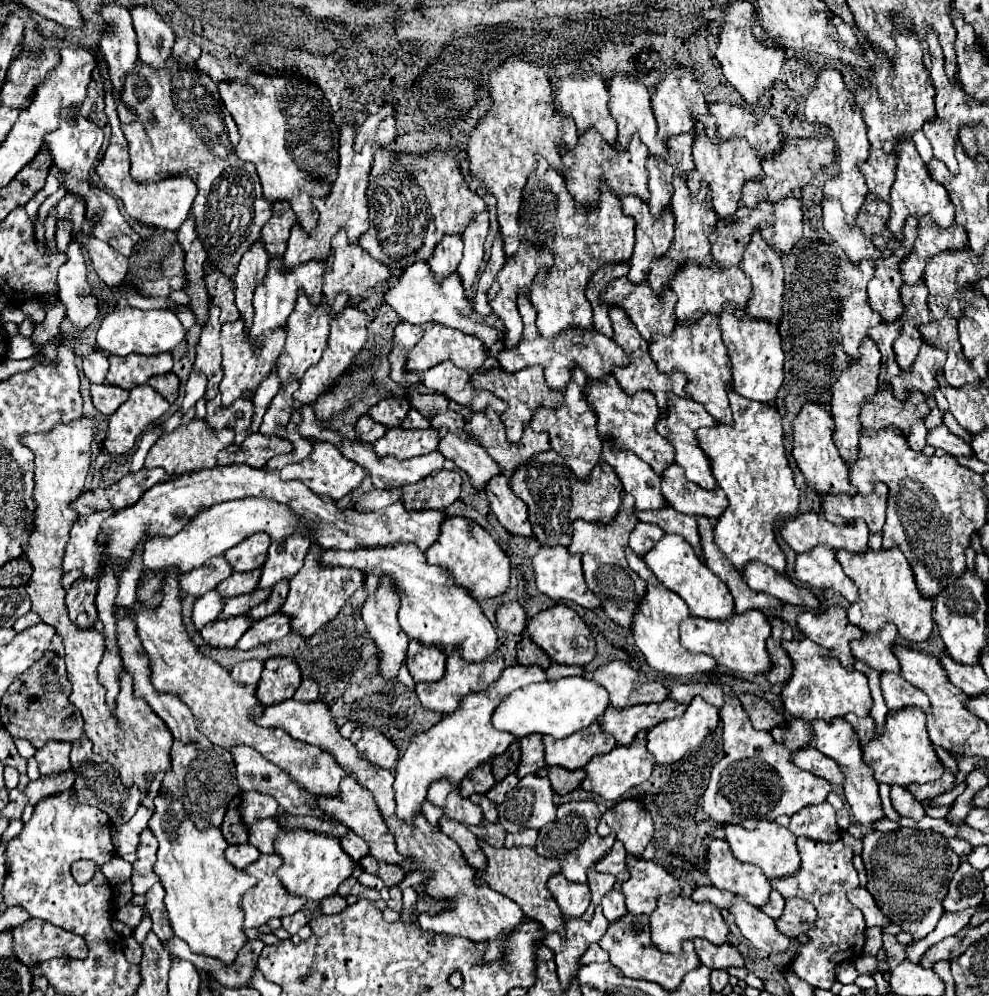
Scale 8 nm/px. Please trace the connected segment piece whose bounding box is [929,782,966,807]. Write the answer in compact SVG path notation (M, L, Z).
M963 782L961 784L959 784L958 786L956 786L953 790L951 790L950 792L947 792L943 795L939 795L938 797L936 797L935 799L933 799L929 806L931 807L939 807L939 806L945 806L945 805L949 805L951 803L953 803L955 801L955 799L963 793L963 791L966 788L966 783Z

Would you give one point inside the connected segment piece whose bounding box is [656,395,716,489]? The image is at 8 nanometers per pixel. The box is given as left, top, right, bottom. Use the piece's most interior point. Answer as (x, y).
(685, 417)

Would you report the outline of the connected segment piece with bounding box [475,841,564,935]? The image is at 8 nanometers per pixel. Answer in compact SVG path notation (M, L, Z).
M480 841L480 847L488 859L486 873L475 880L476 885L488 884L494 891L510 897L520 905L524 913L534 917L534 921L542 923L546 931L558 931L564 935L564 917L560 913L558 903L552 899L550 891L546 889L546 881L554 875L560 873L560 863L558 859L546 859L536 855L534 849L530 847L512 847L512 849L494 849L486 841Z

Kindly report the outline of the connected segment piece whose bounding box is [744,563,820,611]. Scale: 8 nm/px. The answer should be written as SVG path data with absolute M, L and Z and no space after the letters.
M748 563L746 571L744 571L744 579L750 589L778 597L784 603L790 603L790 605L804 603L800 607L806 607L812 611L816 607L820 607L818 597L808 587L794 585L786 575L778 575L772 567L768 567L764 563Z

